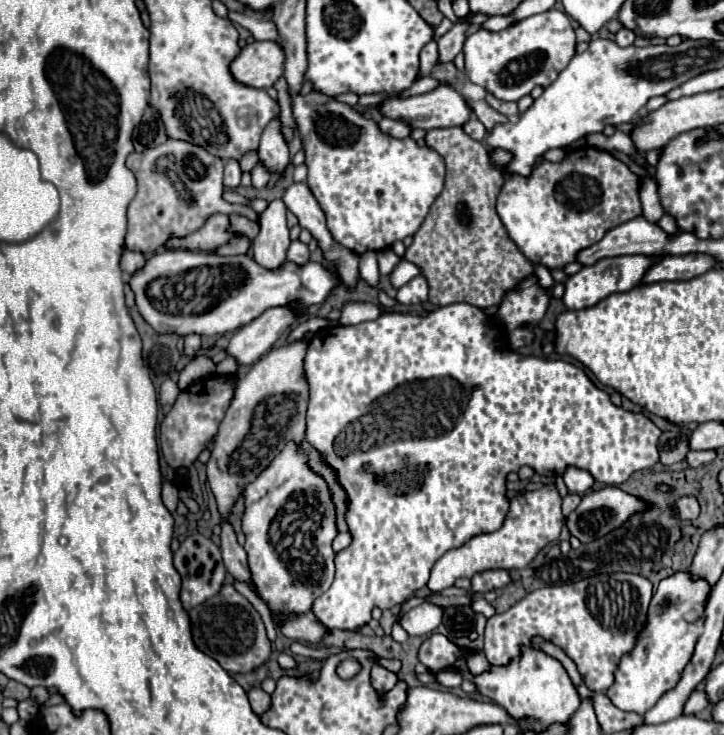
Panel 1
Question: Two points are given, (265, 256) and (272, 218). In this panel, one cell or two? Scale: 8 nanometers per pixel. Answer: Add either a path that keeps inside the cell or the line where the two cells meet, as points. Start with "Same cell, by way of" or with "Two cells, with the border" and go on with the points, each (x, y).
Same cell, by way of (269, 249)

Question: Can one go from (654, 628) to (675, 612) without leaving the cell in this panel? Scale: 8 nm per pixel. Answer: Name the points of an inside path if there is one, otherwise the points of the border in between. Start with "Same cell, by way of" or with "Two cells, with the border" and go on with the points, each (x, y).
Same cell, by way of (667, 623)

